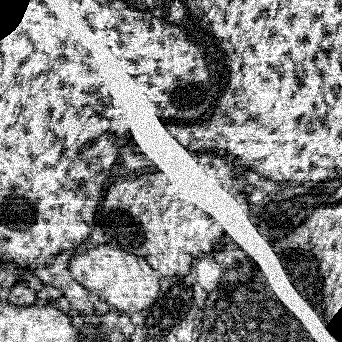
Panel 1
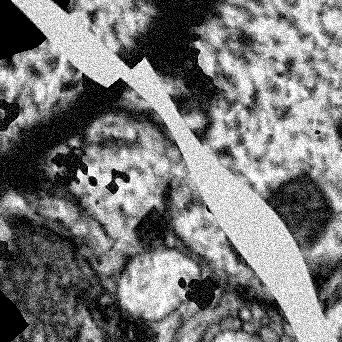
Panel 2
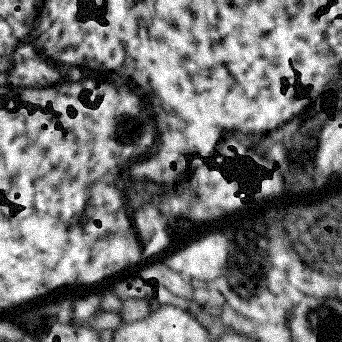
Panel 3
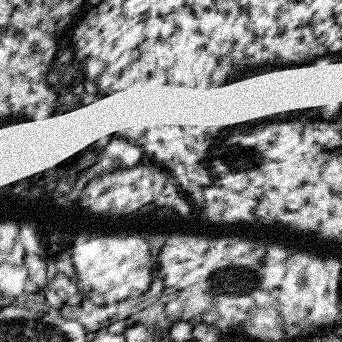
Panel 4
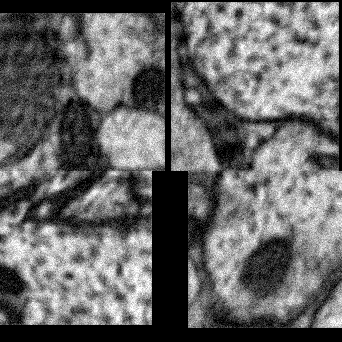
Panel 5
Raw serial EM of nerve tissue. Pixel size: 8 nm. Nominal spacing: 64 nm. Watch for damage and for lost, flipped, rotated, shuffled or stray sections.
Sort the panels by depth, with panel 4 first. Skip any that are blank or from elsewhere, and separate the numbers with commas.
4, 1, 3, 5, 2

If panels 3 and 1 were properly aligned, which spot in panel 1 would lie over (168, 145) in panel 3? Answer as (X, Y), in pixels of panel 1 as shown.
(214, 125)

